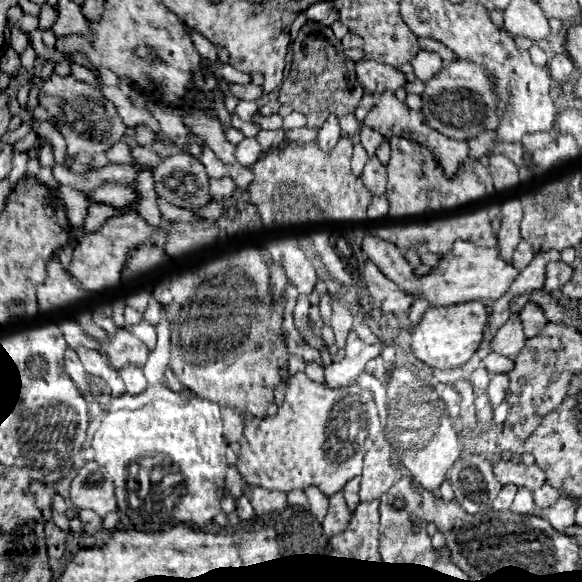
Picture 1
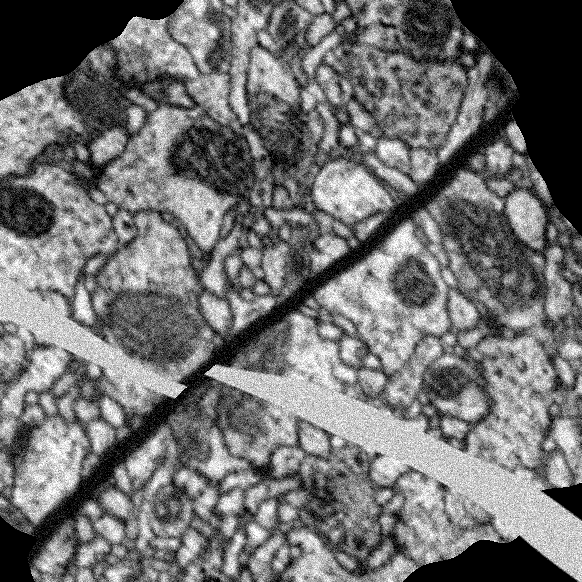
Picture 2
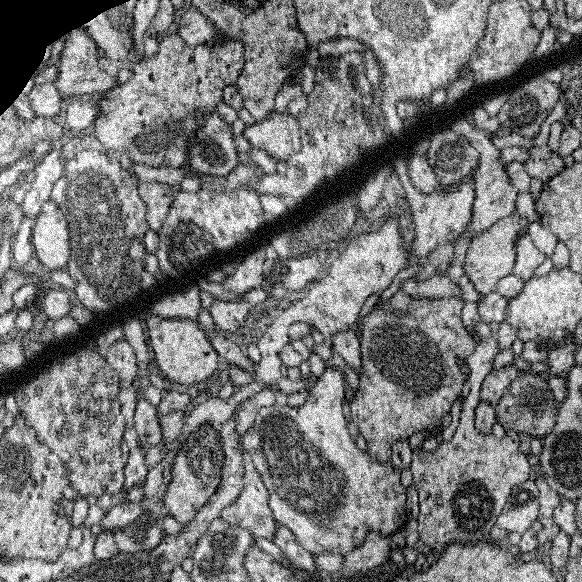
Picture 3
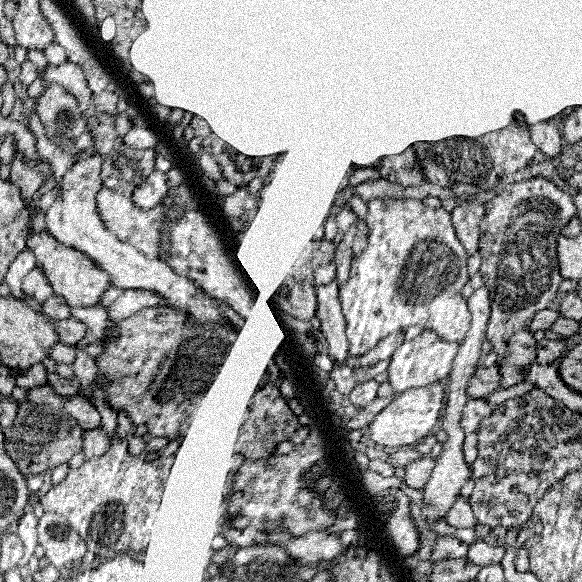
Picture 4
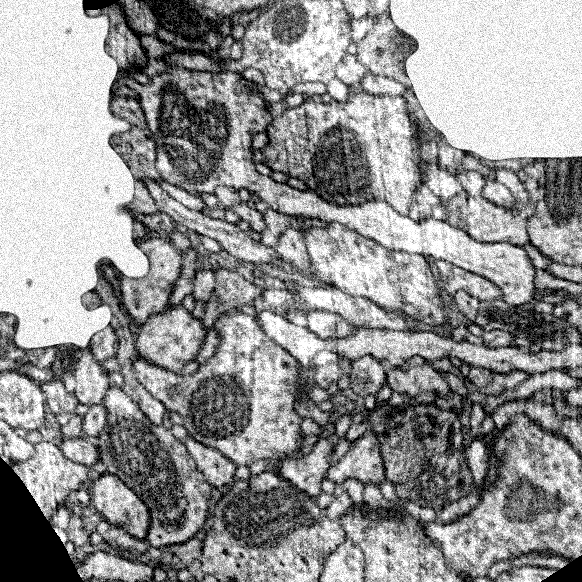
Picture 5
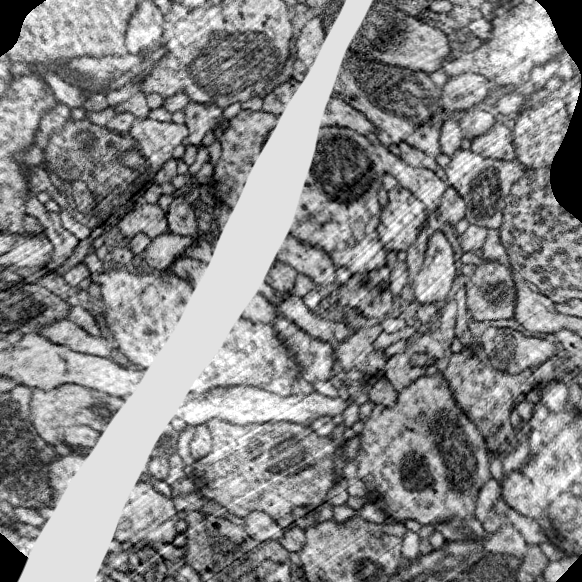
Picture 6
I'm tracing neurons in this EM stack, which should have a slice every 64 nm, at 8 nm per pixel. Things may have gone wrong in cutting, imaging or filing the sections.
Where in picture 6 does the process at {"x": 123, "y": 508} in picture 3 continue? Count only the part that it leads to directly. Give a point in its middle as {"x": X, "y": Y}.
{"x": 579, "y": 351}

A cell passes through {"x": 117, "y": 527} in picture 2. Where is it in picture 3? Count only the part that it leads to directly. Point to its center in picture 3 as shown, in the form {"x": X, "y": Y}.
{"x": 518, "y": 179}

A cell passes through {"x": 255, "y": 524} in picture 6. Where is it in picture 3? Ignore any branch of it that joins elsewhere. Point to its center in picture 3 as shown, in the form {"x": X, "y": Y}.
{"x": 496, "y": 383}

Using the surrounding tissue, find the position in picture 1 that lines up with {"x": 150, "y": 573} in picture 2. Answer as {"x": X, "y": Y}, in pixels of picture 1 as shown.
{"x": 115, "y": 129}

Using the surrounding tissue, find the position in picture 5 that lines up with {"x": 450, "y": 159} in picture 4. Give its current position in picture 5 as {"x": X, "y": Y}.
{"x": 260, "y": 513}

